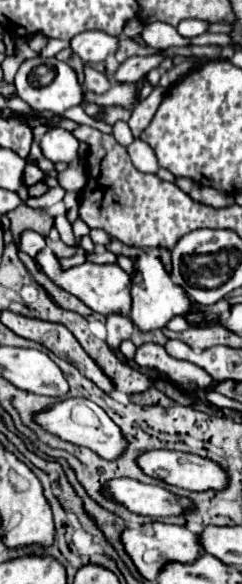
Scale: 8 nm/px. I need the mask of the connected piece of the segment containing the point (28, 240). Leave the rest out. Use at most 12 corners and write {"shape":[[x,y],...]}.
{"shape":[[36,231],[20,233],[18,249],[34,259],[46,247]]}

